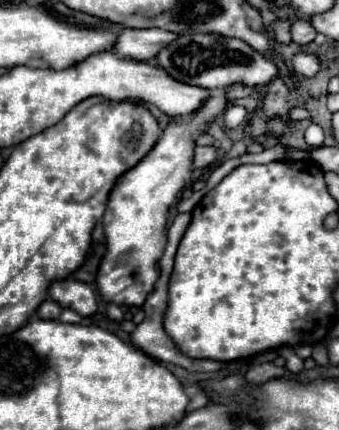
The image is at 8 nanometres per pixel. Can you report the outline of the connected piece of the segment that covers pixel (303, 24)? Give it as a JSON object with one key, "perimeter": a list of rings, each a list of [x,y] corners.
{"perimeter":[[[295,19],[293,21],[293,27],[291,27],[291,39],[297,43],[297,45],[307,45],[315,39],[317,31],[311,27],[311,23],[307,21],[299,21]]]}

